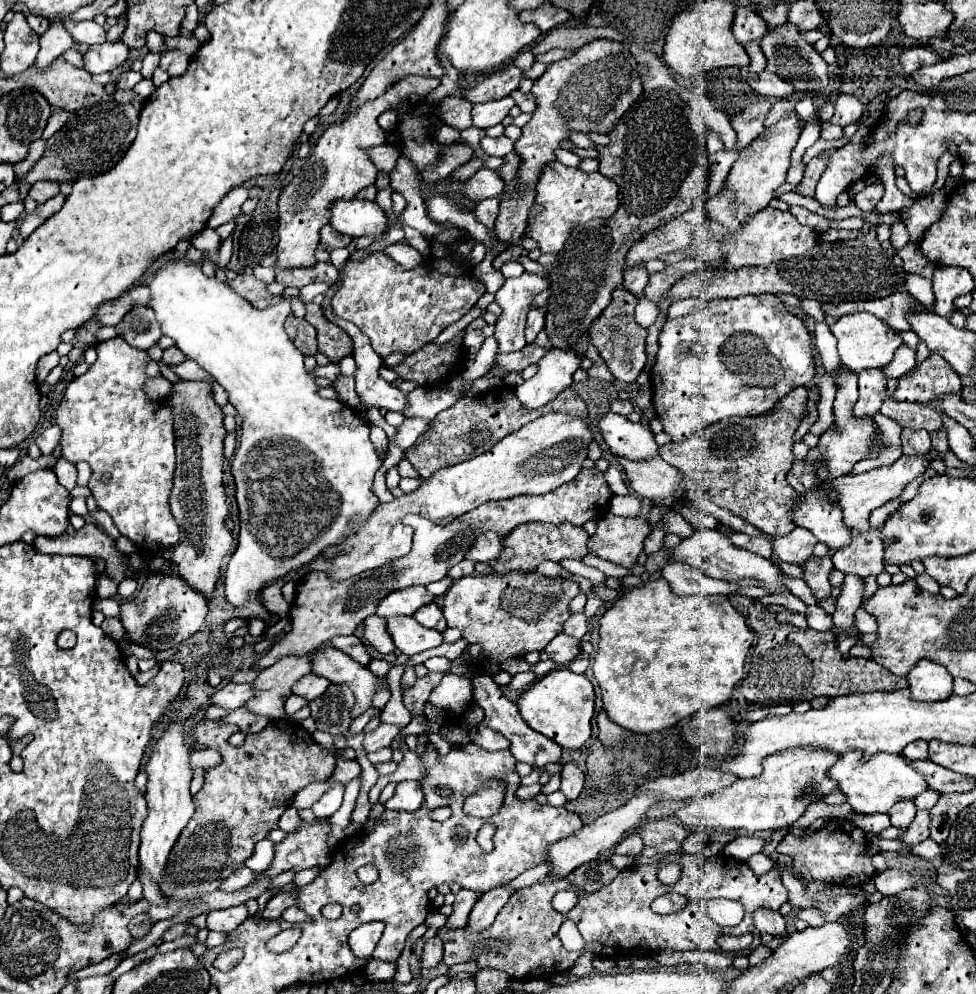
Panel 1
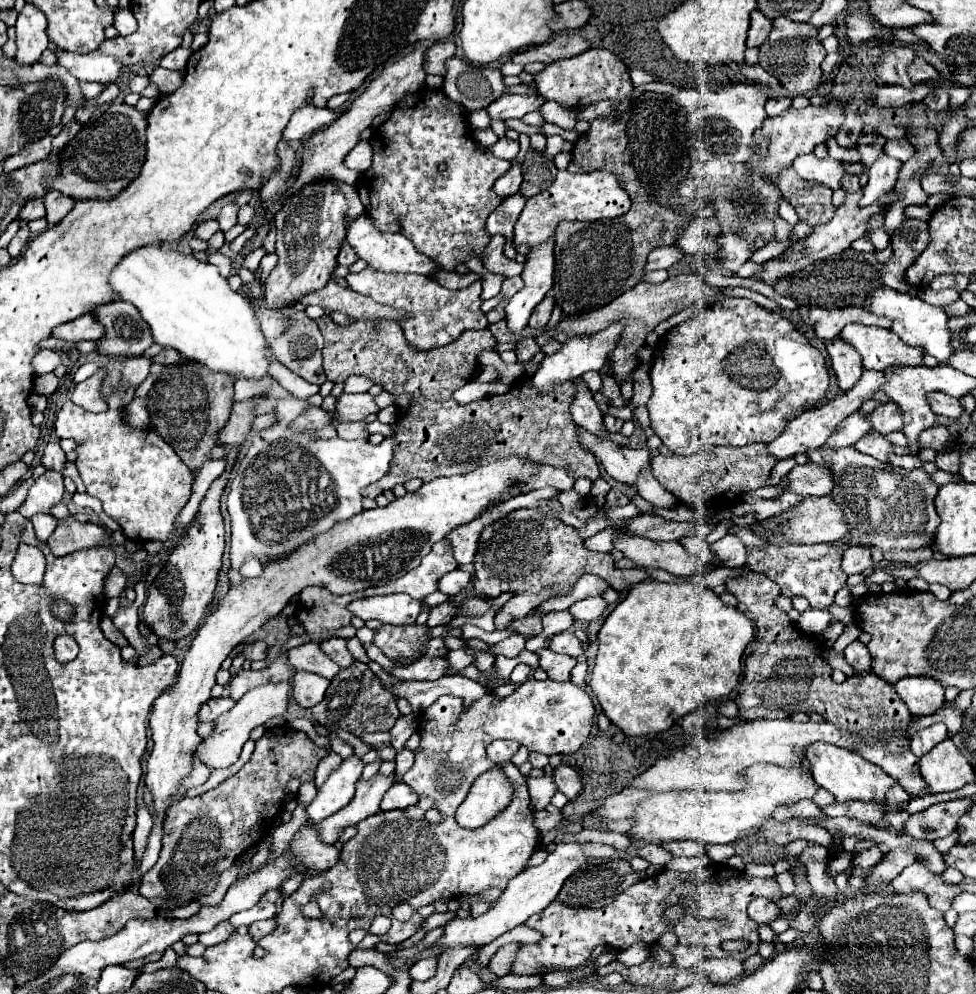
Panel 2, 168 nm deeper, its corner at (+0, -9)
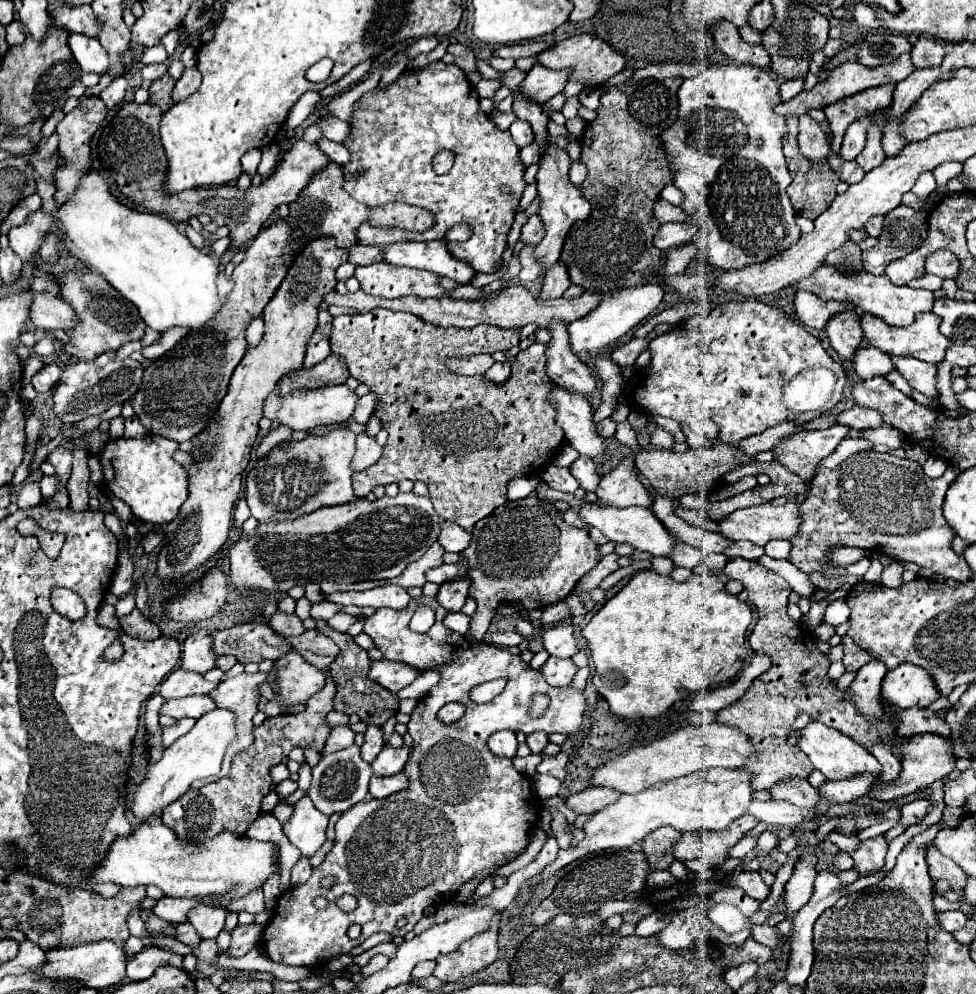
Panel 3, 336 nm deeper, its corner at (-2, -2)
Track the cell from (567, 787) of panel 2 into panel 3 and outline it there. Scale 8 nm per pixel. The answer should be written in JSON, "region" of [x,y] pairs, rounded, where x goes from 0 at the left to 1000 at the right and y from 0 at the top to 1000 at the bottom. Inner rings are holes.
{"region":[[[572,758],[568,762],[557,762],[555,768],[549,772],[549,776],[557,778],[557,780],[572,782],[574,786],[578,786],[582,780],[582,762],[578,758]]]}

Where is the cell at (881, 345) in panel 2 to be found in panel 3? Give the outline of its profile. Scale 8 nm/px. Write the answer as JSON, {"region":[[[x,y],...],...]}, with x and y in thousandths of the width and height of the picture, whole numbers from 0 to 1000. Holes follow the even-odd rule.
{"region":[[[957,315],[951,317],[943,317],[943,321],[939,321],[939,325],[934,325],[934,329],[910,329],[904,321],[898,321],[895,317],[881,317],[881,327],[883,327],[883,335],[885,335],[885,343],[889,349],[898,349],[910,357],[924,357],[924,359],[939,359],[943,363],[951,363],[951,365],[963,365],[967,361],[967,353],[975,347],[973,341],[969,341],[967,337],[963,337],[961,333],[961,321]]]}

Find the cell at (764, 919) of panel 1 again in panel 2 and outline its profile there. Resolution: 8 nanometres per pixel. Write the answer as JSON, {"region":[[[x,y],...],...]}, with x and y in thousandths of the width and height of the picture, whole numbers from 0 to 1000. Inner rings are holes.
{"region":[[[775,903],[766,911],[766,920],[777,930],[789,930],[791,926],[795,926],[799,922],[799,913],[793,907],[785,907],[785,903]]]}

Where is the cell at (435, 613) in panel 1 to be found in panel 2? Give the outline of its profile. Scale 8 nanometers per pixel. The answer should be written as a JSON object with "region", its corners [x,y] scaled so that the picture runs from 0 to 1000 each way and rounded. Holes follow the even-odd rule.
{"region":[[[459,604],[459,606],[455,606],[455,608],[449,608],[449,610],[445,610],[443,612],[443,616],[441,616],[441,622],[439,622],[439,630],[457,630],[465,620],[467,620],[467,616],[469,614],[465,614],[465,606],[463,604]]]}

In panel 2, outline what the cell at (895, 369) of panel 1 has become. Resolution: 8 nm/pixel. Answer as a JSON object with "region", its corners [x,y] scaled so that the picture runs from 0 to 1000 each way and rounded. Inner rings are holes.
{"region":[[[885,372],[883,374],[883,380],[877,384],[877,388],[861,398],[857,398],[855,402],[848,402],[846,406],[842,408],[836,408],[832,412],[826,412],[824,416],[820,416],[818,421],[811,421],[807,427],[805,427],[805,433],[793,443],[787,447],[787,453],[789,457],[793,457],[795,463],[805,463],[805,461],[814,461],[816,457],[826,457],[830,453],[836,453],[842,449],[842,445],[848,443],[850,437],[855,437],[857,429],[867,421],[871,419],[873,414],[877,414],[881,410],[881,406],[889,400],[893,400],[895,394],[900,394],[900,388],[908,384],[908,378],[904,374],[895,374],[895,372]]]}

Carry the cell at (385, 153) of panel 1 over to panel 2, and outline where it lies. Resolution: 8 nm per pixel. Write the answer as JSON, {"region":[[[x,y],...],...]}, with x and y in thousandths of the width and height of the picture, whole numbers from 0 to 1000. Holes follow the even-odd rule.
{"region":[[[377,141],[367,143],[367,145],[355,155],[352,165],[355,165],[355,169],[365,171],[365,173],[373,173],[373,171],[377,171],[379,165],[381,165],[381,149],[379,149]]]}

